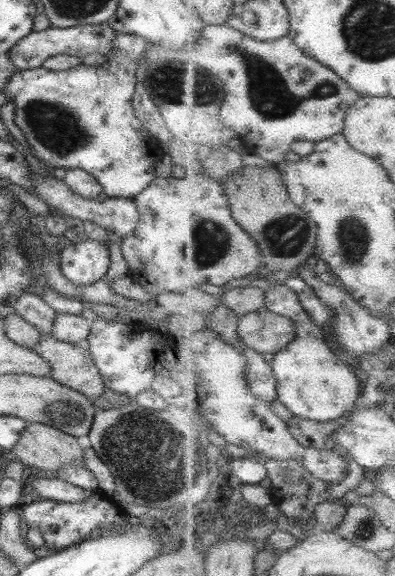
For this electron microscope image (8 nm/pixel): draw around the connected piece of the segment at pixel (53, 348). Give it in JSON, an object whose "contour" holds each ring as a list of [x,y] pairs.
{"contour":[[[47,334],[41,335],[38,345],[31,349],[47,362],[51,379],[57,384],[85,395],[90,401],[103,392],[102,378],[84,345],[61,342]]]}

